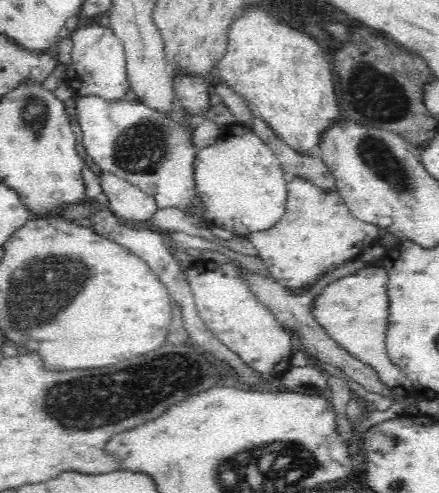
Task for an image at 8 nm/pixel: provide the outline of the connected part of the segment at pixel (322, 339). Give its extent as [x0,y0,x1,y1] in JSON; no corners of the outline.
[233,259,398,400]

